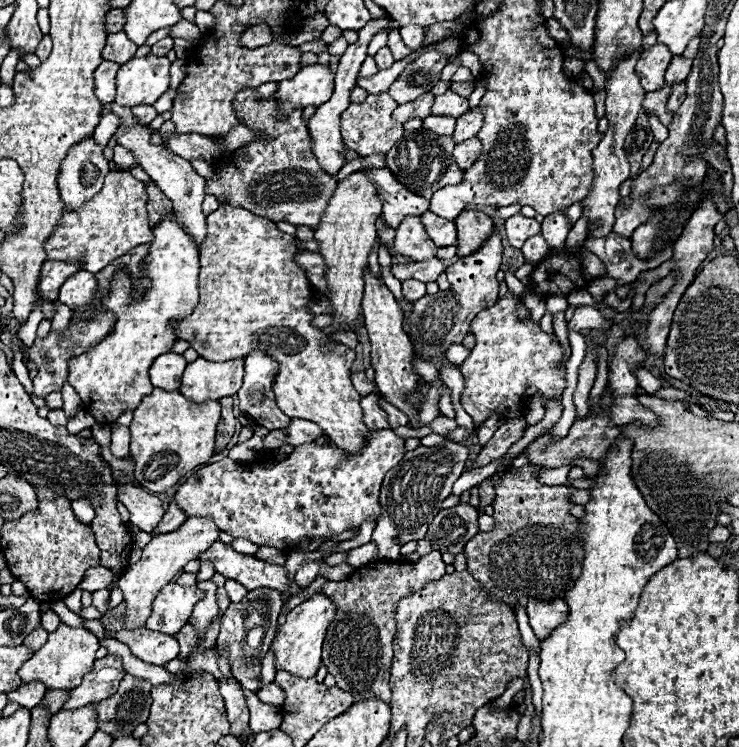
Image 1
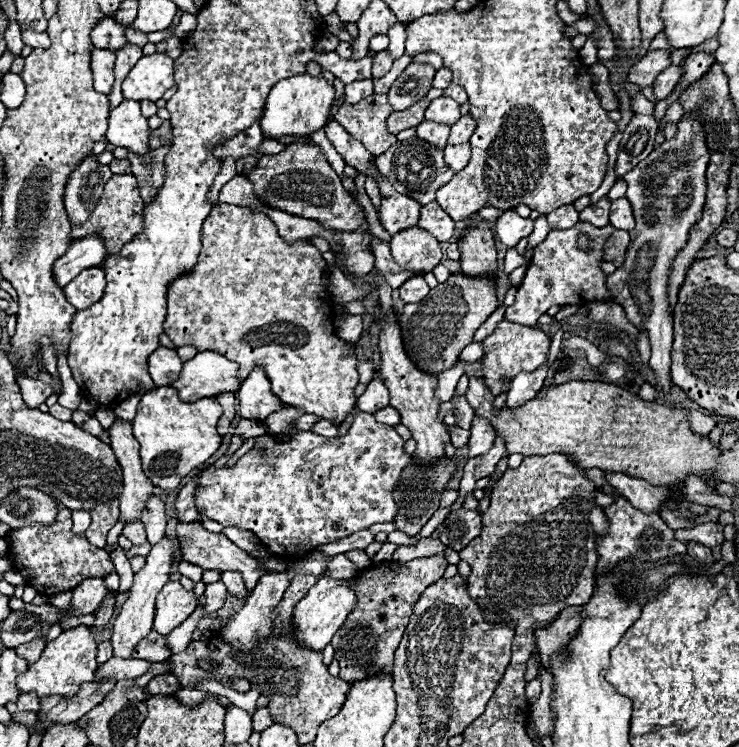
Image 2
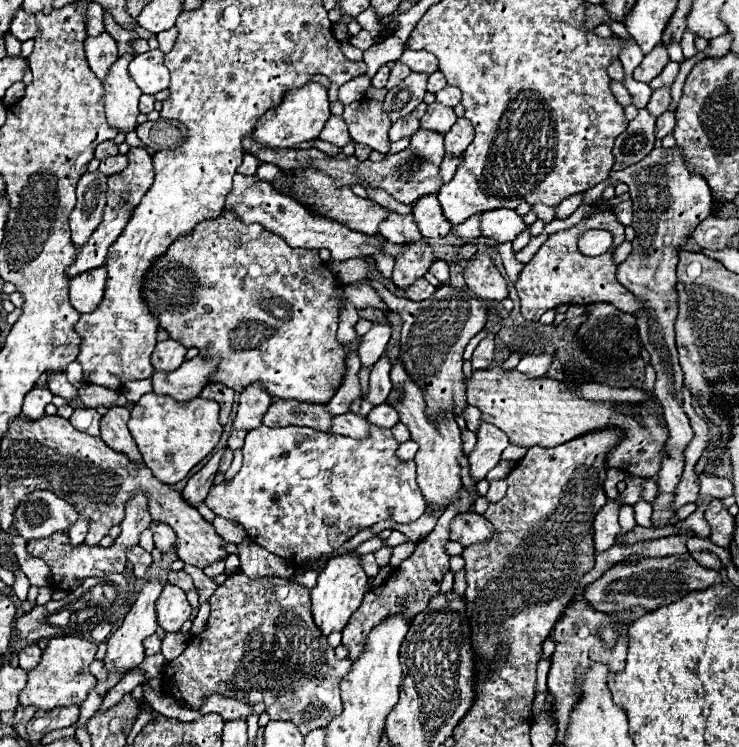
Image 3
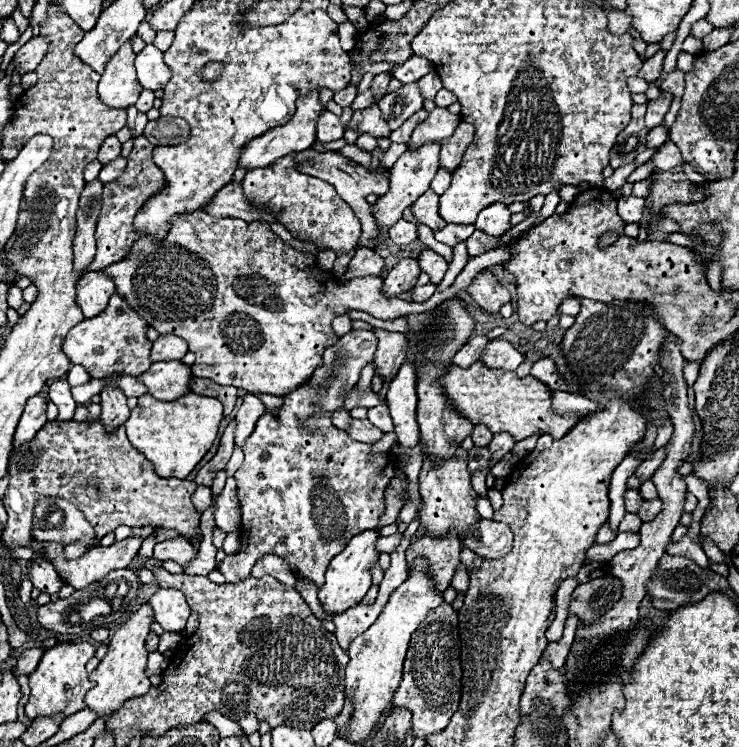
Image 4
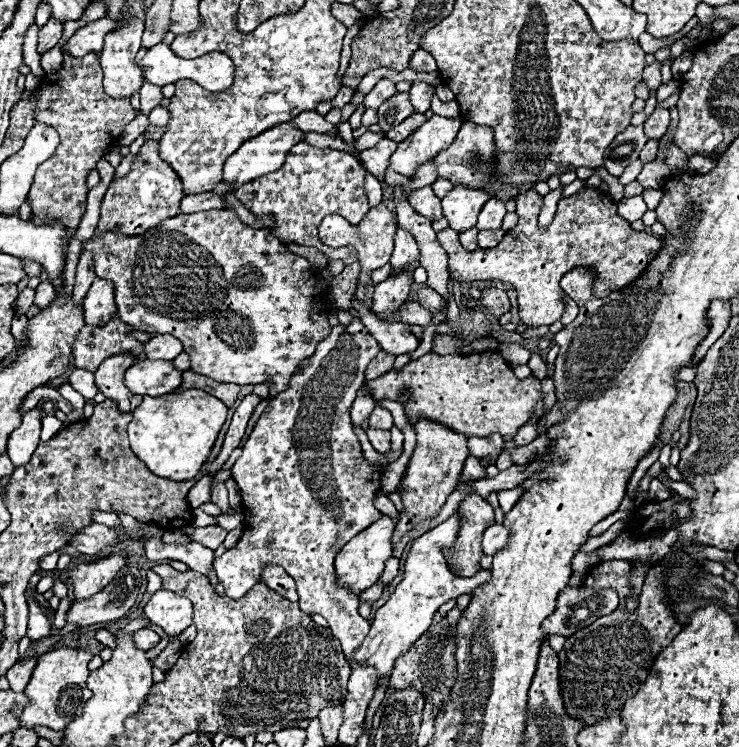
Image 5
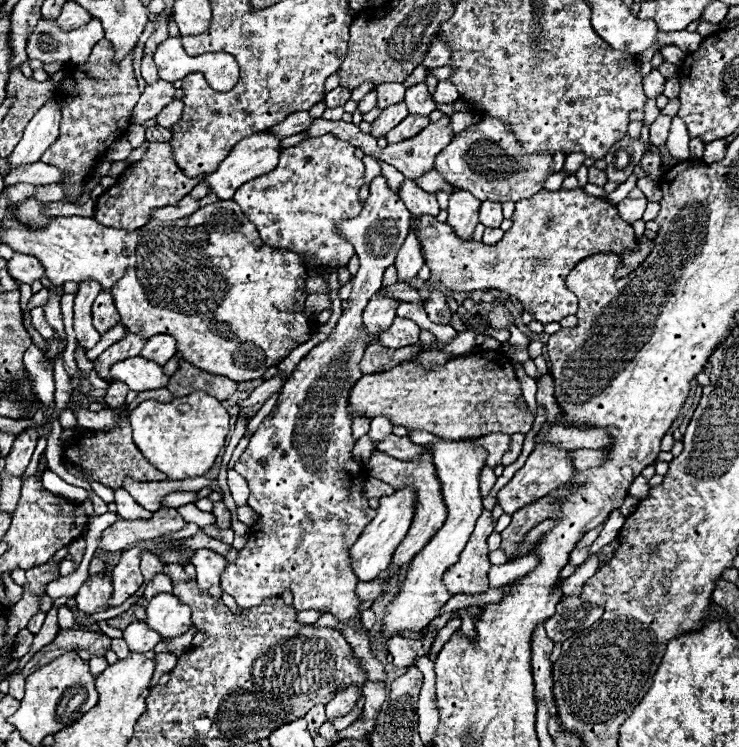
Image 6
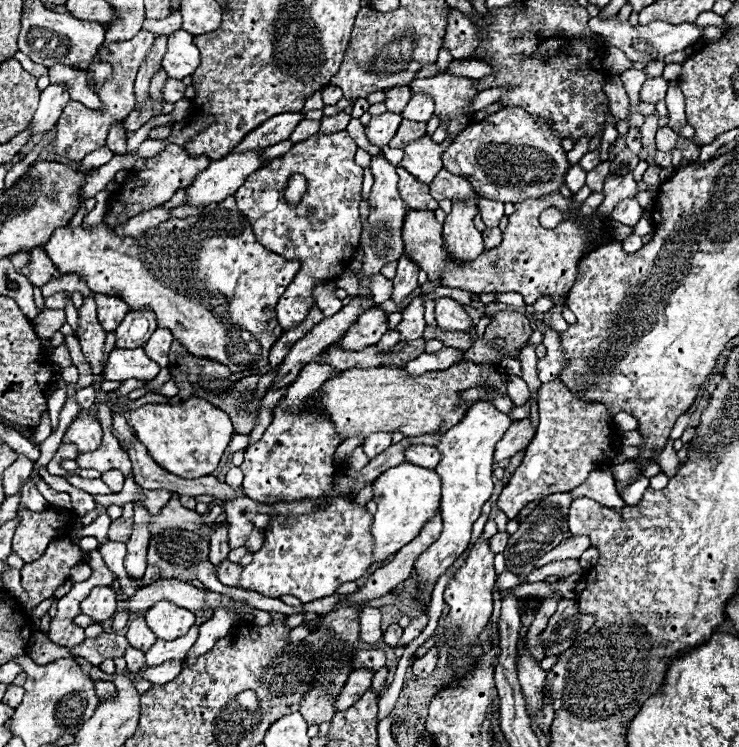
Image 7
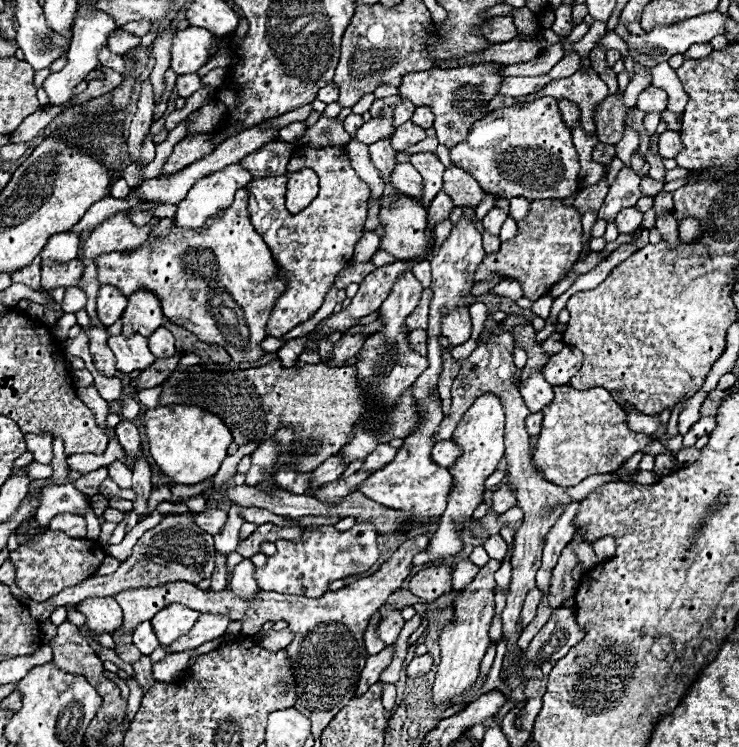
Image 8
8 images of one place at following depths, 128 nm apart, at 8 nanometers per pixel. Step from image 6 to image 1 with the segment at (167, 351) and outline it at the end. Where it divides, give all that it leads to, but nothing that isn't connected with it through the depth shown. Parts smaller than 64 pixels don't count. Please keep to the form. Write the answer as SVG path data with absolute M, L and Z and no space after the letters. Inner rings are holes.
M162 354L158 356L152 366L150 366L150 380L156 388L164 388L164 390L178 390L180 388L180 378L182 372L186 368L186 360L182 354Z

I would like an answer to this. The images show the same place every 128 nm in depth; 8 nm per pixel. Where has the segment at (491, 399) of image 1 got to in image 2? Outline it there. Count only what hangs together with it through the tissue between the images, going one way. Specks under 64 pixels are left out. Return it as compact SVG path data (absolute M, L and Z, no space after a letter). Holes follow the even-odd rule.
M502 320L496 326L494 334L490 334L482 344L484 344L484 358L482 358L484 374L482 376L486 380L486 386L492 390L492 394L498 396L506 390L506 386L502 384L504 376L514 378L522 370L532 372L546 360L546 354L548 354L548 348L550 348L550 338L542 330ZM476 416L474 422L472 422L470 432L472 434L470 434L470 442L468 442L468 458L486 454L496 440L496 432L492 430L492 426L484 418Z

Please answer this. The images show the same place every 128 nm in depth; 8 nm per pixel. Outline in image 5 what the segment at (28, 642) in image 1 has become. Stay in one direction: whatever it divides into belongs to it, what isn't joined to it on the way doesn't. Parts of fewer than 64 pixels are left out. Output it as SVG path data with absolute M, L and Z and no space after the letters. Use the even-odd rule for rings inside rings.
M30 658L30 660L22 662L22 664L12 666L12 670L8 670L6 678L8 678L10 688L12 688L14 692L24 692L26 684L30 682L30 676L32 676L34 666L36 666L36 658Z

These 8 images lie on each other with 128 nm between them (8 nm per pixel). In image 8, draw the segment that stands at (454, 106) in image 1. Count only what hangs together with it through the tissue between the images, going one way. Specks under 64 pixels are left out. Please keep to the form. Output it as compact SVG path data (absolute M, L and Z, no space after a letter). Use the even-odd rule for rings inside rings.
M418 152L412 156L410 164L422 174L424 180L424 204L430 204L432 198L440 192L442 188L442 174L446 170L446 166L438 160L438 156L434 152Z

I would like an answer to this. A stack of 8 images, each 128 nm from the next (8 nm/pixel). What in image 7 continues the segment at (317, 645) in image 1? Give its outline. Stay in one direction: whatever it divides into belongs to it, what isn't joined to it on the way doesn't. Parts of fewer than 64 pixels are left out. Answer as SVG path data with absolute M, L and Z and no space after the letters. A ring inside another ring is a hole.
M402 462L396 468L388 468L384 474L380 474L374 484L374 502L378 504L378 512L374 514L372 524L372 536L374 536L374 560L384 560L386 556L400 550L404 544L408 544L428 520L436 516L440 510L440 476L434 470Z

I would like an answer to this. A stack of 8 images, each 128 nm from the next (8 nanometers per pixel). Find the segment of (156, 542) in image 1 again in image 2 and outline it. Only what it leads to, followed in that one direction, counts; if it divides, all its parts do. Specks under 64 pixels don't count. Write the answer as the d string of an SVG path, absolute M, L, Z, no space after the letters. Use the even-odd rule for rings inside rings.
M164 538L162 542L154 544L150 554L148 554L148 562L140 572L134 572L134 584L130 588L130 596L124 602L114 628L112 628L112 646L114 646L114 656L116 658L132 658L134 646L146 638L152 632L152 624L154 624L154 598L156 594L164 588L164 584L168 582L168 572L170 572L170 564L172 564L174 552L172 552L172 544L168 538Z

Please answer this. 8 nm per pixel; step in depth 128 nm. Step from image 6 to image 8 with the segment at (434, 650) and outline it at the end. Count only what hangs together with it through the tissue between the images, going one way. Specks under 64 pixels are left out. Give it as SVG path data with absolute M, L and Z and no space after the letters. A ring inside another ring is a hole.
M424 654L424 656L416 656L410 664L408 664L408 676L410 678L418 678L418 676L422 676L422 674L426 674L428 670L430 670L430 666L432 666L432 656L430 654Z

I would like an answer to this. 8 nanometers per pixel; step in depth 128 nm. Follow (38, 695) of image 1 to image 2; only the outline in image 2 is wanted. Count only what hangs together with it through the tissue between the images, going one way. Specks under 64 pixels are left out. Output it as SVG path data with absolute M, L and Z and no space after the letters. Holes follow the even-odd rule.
M20 694L16 702L10 702L8 704L8 710L10 714L16 714L16 712L38 712L40 710L40 700L36 698L36 694Z

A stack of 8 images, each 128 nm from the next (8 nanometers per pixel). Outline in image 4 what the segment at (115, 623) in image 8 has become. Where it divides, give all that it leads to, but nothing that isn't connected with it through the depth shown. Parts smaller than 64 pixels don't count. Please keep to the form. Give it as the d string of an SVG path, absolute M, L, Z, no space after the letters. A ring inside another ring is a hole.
M134 528L134 536L130 536L128 540L122 540L122 542L114 542L112 546L94 546L94 548L90 548L84 556L80 556L80 558L76 558L76 560L66 560L64 556L62 556L62 552L64 552L64 546L60 546L60 544L56 544L56 542L40 542L38 546L40 546L40 554L44 556L44 558L48 558L52 564L54 564L54 568L56 568L56 572L60 574L60 578L66 582L66 584L70 584L70 586L74 586L76 590L82 590L82 588L86 588L86 586L90 586L90 584L94 584L94 582L98 582L98 580L104 580L106 576L108 576L108 572L110 570L118 570L118 568L126 568L130 562L132 562L132 558L138 554L138 548L140 548L140 544L142 544L142 536L146 538L146 536L150 536L154 532L154 528Z

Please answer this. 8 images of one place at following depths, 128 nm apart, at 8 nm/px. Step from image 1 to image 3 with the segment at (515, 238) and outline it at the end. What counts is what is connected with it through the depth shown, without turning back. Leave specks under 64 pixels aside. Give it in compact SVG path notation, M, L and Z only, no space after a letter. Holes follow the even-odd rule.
M512 208L488 210L480 216L482 236L496 242L512 242L524 228L526 224L522 222L522 216L518 216Z

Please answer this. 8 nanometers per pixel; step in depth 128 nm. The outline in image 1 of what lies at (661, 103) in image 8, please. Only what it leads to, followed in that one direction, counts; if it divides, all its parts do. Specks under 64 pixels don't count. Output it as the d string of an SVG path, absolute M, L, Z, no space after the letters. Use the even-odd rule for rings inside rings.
M656 44L638 58L636 74L646 92L654 92L664 86L664 70L672 60L672 52L664 44Z

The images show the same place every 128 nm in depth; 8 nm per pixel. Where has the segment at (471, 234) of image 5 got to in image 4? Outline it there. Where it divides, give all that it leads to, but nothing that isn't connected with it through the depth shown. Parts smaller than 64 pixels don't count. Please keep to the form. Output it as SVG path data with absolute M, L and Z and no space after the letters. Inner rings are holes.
M460 242L460 244L456 244L454 246L454 260L450 262L450 268L448 268L448 272L446 272L446 276L444 276L444 280L436 286L436 290L438 292L442 292L442 290L446 290L452 282L454 282L454 278L462 272L462 268L466 266L466 262L470 260L470 254L468 254L468 250L466 250L466 244L464 242Z

